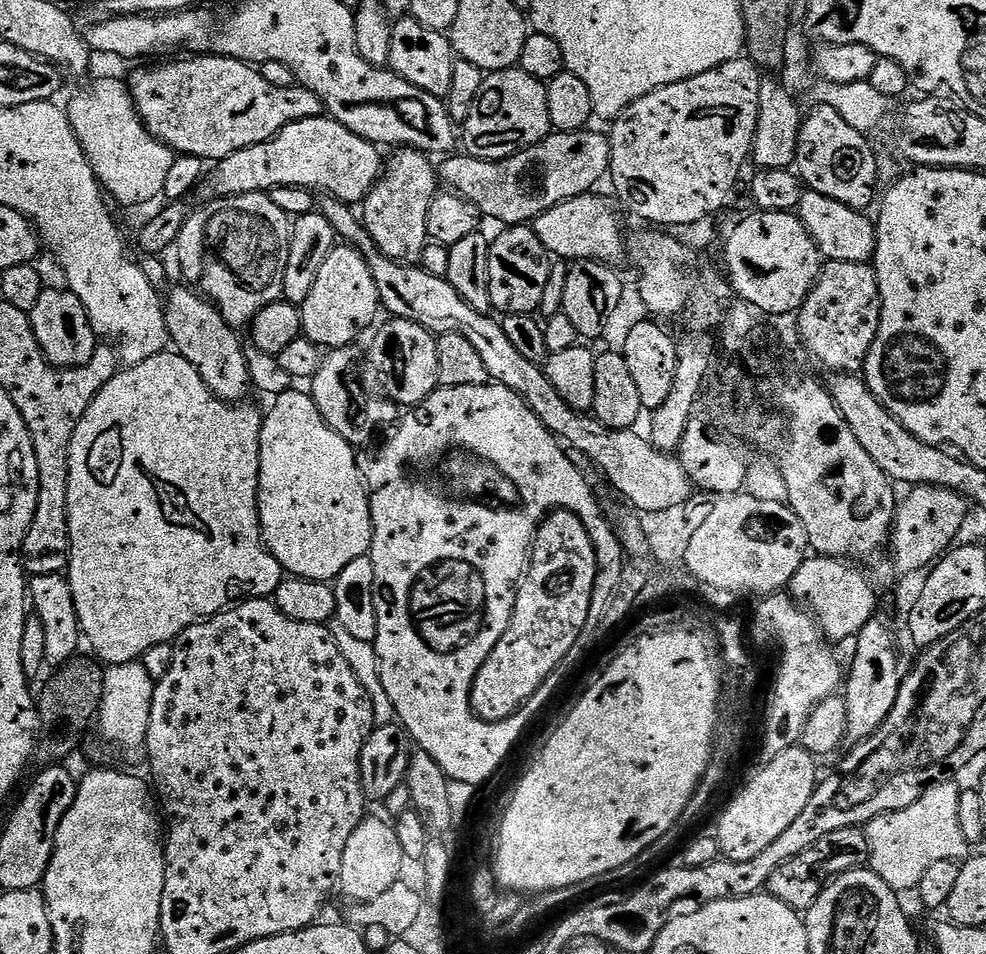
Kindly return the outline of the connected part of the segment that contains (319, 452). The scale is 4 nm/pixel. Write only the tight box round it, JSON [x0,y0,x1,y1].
[260,390,372,582]

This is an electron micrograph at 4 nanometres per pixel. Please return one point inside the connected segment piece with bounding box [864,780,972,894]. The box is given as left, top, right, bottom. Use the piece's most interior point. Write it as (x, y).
(902, 845)

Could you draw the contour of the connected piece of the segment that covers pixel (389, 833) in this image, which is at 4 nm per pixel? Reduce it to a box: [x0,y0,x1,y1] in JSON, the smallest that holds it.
[339,815,406,902]

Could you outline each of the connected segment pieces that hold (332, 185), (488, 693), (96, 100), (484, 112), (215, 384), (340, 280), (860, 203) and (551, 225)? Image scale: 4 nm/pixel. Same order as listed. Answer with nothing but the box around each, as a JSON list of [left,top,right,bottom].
[[199,114,382,205],[472,510,597,724],[66,76,176,204],[462,66,552,160],[164,287,252,402],[299,246,382,350],[794,103,878,212],[534,194,626,265]]

